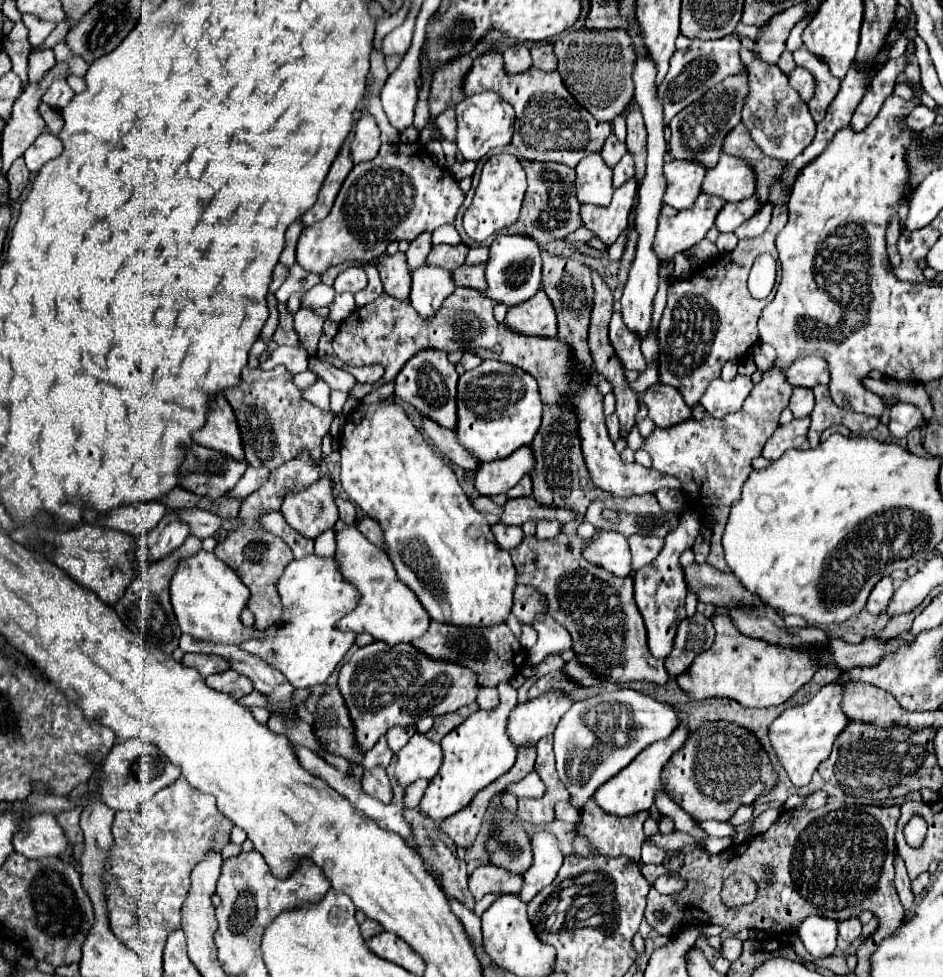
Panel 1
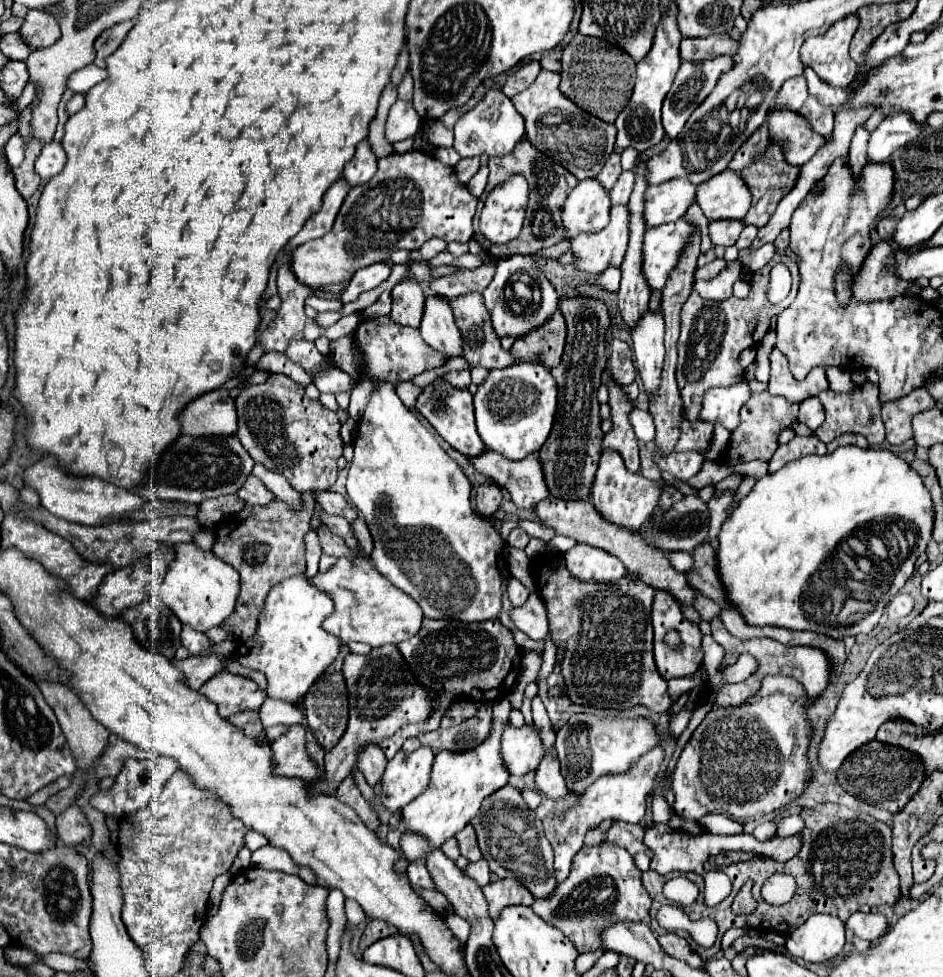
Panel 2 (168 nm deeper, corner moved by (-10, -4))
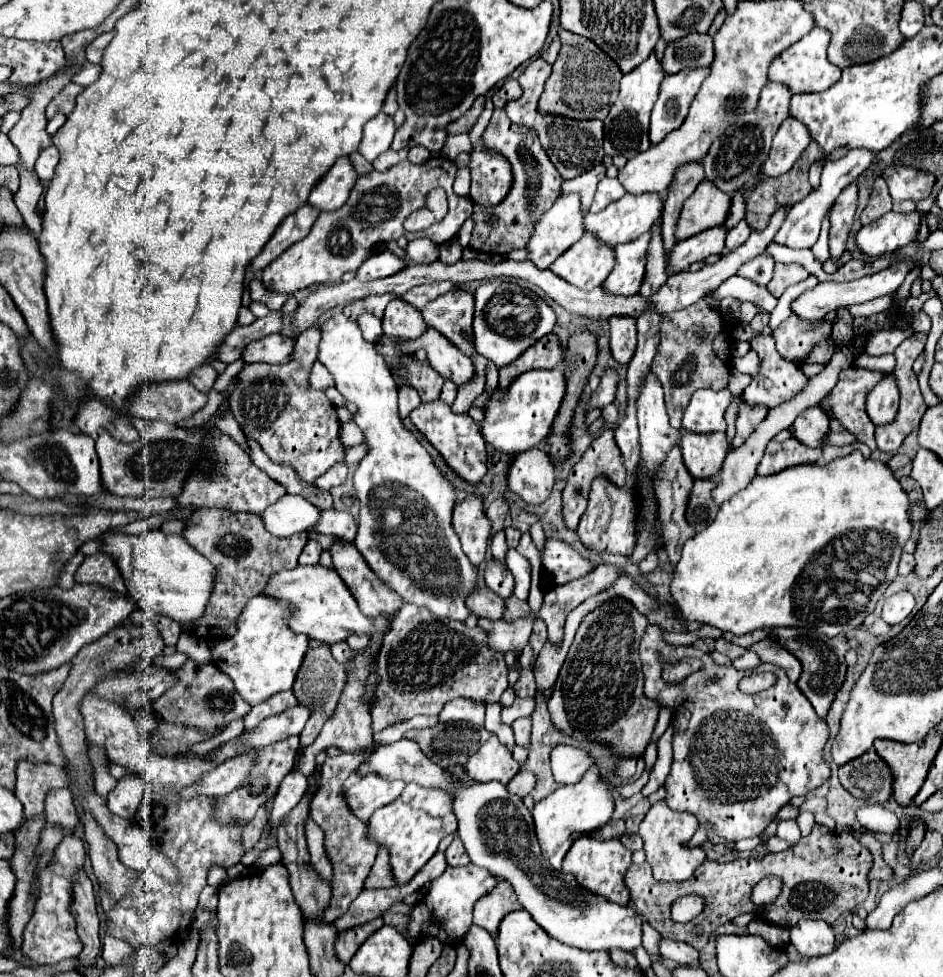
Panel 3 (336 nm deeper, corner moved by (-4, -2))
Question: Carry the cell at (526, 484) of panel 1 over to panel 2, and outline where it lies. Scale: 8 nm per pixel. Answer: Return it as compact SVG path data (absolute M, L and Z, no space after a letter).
M486 451L480 457L470 459L470 463L480 473L504 487L510 493L514 505L520 509L534 509L542 499L550 495L538 453L520 461L510 461L494 451Z

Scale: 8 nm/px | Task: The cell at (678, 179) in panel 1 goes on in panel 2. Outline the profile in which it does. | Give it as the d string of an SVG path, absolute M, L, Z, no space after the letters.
M672 179L662 185L648 187L646 191L646 227L678 221L694 203L696 185L688 179Z

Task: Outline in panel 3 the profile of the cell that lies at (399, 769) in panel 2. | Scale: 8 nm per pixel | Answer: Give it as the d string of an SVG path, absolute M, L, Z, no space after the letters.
M368 773L366 777L362 777L360 783L356 783L354 787L346 789L344 795L348 799L348 805L350 809L360 817L360 819L370 819L370 815L392 803L400 793L402 789L406 787L404 781L388 781L388 779L382 779L380 775L376 773Z

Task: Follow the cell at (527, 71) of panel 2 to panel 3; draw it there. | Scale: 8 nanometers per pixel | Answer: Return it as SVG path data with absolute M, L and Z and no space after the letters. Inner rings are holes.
M506 79L506 83L494 91L492 95L492 103L494 103L494 115L490 125L486 127L482 139L486 149L504 155L510 165L512 165L512 189L510 193L504 197L502 203L490 207L488 211L484 207L480 207L478 203L474 204L472 219L474 219L474 231L472 231L472 241L470 247L478 253L488 253L488 255L504 255L510 253L514 249L522 249L526 247L532 229L536 225L536 221L554 205L554 201L560 197L562 193L562 183L564 179L560 177L558 169L554 167L554 163L548 159L546 151L542 149L540 141L536 141L536 133L532 133L532 129L524 129L520 125L514 125L512 121L508 121L506 113L504 113L504 105L510 99L520 97L522 87L518 83L518 79ZM488 213L496 213L496 217L500 217L500 225L496 229L492 229L490 225L484 225L484 217Z

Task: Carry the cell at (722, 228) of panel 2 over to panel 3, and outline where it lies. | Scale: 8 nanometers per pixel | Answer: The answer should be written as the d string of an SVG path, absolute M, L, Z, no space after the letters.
M718 225L718 227L712 227L712 229L704 231L704 233L698 233L694 237L682 239L680 245L676 245L676 249L672 251L672 261L668 263L668 269L672 273L684 271L694 261L702 261L708 255L722 253L726 233L728 233L728 229Z

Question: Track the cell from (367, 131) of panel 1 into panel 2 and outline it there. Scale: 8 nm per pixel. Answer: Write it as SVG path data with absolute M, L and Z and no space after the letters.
M362 141L362 143L358 143L354 157L346 163L346 167L342 171L342 179L350 187L356 187L356 185L368 183L374 173L376 173L376 157L374 157L368 141Z

